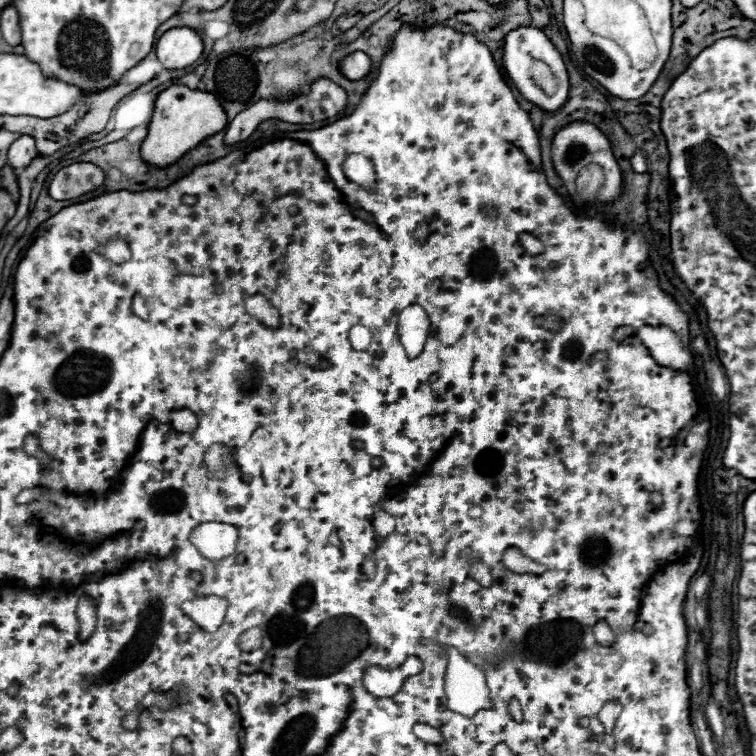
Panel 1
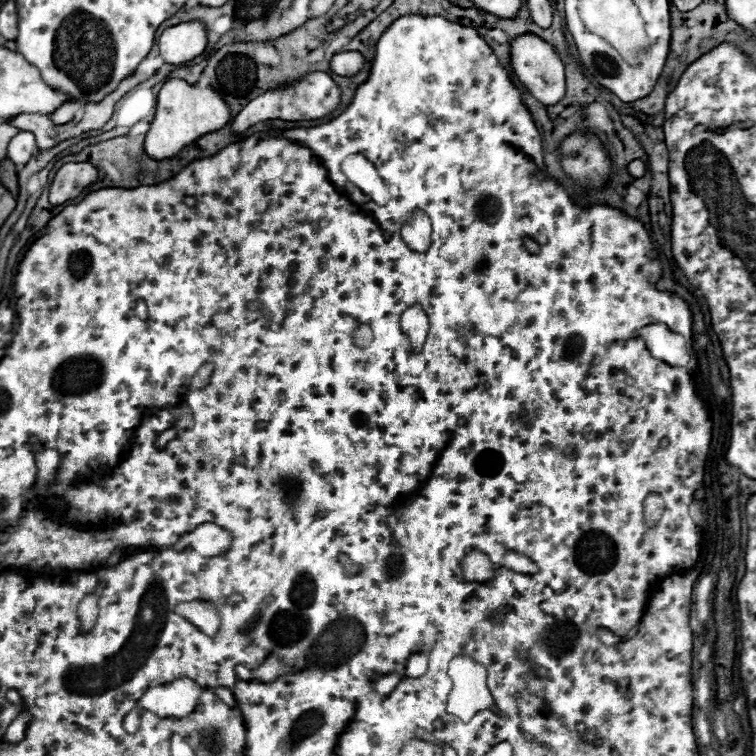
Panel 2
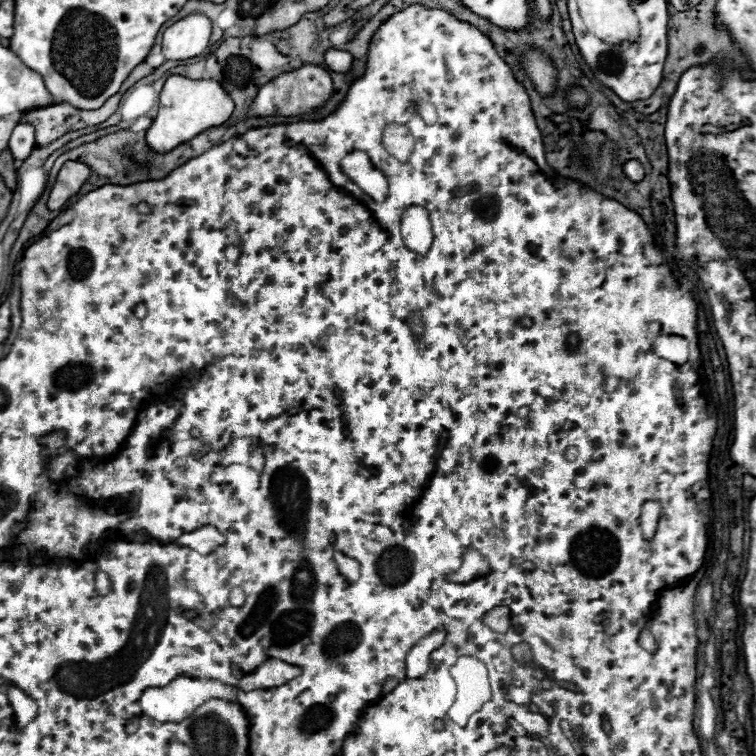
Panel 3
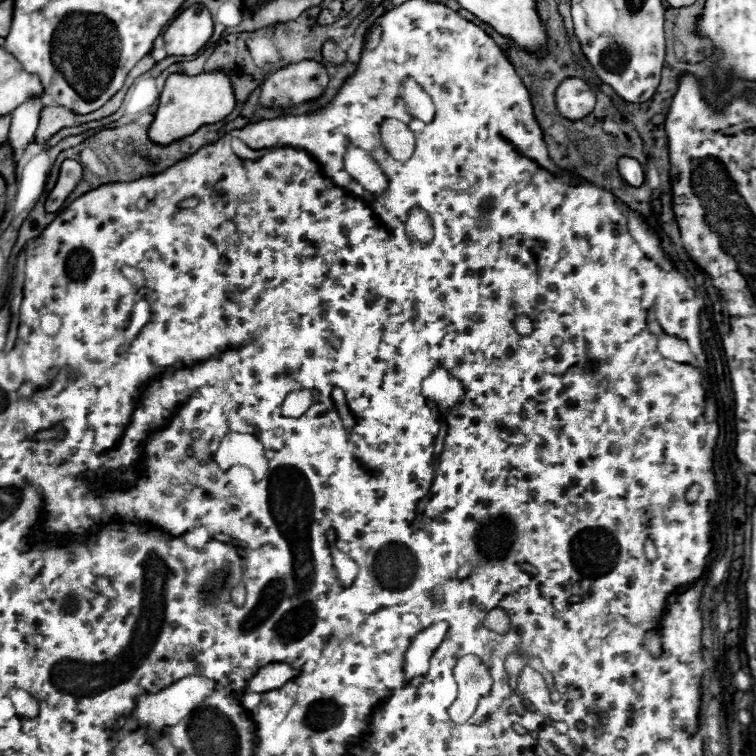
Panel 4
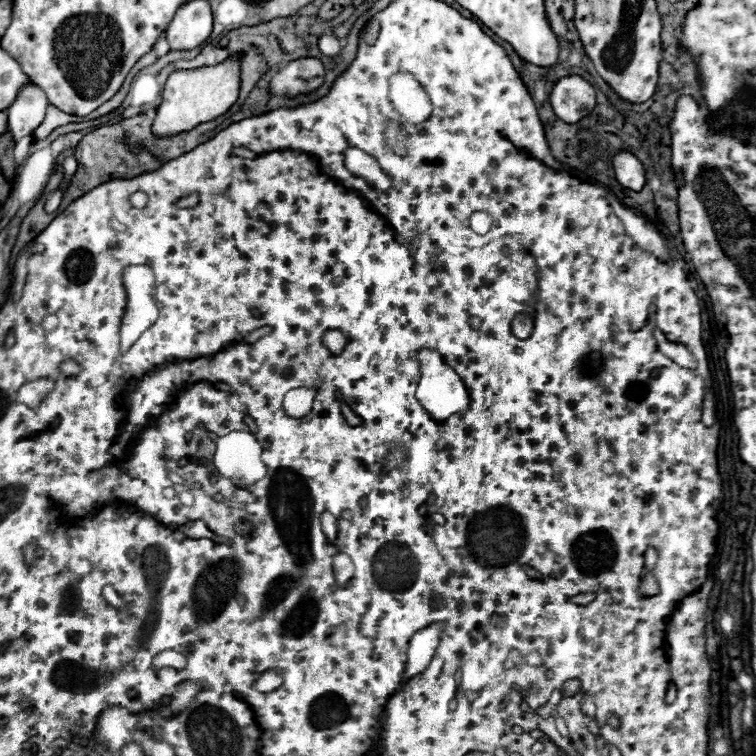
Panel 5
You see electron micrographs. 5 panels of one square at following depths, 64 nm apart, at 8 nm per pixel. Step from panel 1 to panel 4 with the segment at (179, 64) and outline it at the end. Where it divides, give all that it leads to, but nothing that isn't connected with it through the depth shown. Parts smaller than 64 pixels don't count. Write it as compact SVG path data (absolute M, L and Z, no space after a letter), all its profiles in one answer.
M192 4L182 10L164 32L168 56L196 54L210 40L212 26L212 14L204 4Z

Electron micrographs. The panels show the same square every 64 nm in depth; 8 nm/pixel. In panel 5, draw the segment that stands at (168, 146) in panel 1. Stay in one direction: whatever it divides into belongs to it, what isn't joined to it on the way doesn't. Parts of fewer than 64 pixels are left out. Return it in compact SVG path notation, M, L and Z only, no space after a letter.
M230 56L216 66L202 66L194 70L176 70L168 76L162 102L156 110L152 132L156 136L174 136L178 132L188 132L190 128L210 122L224 114L236 100L240 92L240 62Z

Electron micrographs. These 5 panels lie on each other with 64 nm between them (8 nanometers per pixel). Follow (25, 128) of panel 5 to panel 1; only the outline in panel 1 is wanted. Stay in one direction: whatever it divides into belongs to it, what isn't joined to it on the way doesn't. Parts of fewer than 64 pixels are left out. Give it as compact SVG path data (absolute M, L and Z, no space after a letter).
M22 134L20 138L16 138L8 148L8 164L12 168L26 168L36 156L38 156L36 142L28 134Z

